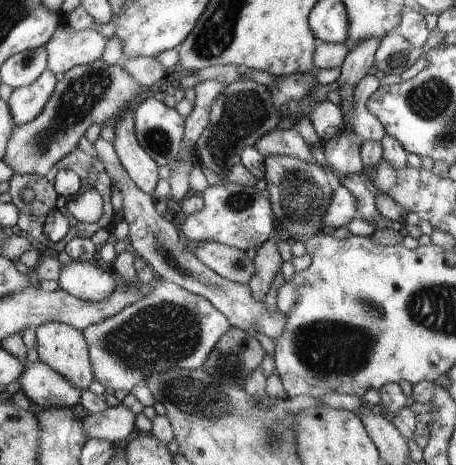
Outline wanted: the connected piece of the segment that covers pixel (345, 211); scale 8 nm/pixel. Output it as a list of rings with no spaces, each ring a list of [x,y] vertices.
[[[336,184],[333,187],[332,202],[322,218],[327,231],[350,224],[357,214],[356,196],[347,187]]]

